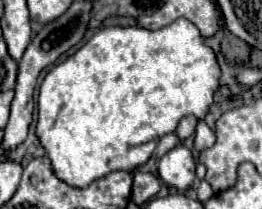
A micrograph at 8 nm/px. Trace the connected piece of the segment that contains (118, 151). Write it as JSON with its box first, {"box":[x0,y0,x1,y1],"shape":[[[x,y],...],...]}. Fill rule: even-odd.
{"box":[36,18,218,188],"shape":[[[180,18],[160,30],[140,26],[100,28],[76,54],[46,74],[38,96],[36,134],[52,160],[56,176],[66,184],[84,188],[112,170],[130,172],[144,164],[154,154],[160,136],[174,132],[180,118],[190,114],[204,118],[218,84],[216,54],[190,20]]]}

